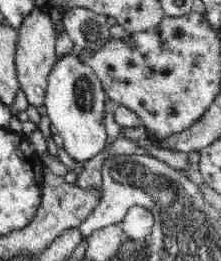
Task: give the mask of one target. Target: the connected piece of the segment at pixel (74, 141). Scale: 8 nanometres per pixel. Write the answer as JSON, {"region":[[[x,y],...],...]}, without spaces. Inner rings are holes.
{"region":[[[75,49],[63,57],[58,57],[47,79],[43,104],[53,127],[63,138],[65,151],[73,159],[87,161],[105,149],[107,134],[105,126],[101,124],[101,117],[107,99],[97,74],[81,60],[78,50]]]}

